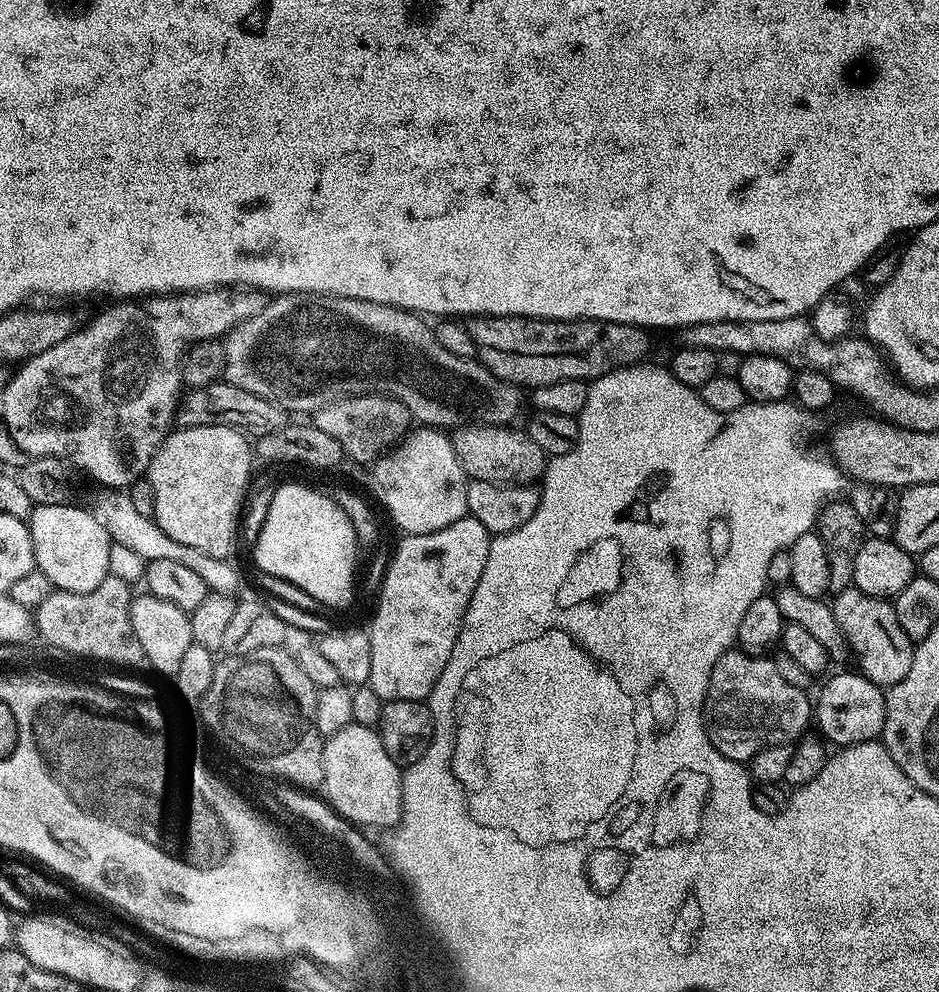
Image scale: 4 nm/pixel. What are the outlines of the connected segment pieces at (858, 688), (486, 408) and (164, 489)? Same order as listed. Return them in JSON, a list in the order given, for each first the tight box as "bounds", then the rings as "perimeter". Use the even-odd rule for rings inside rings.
[{"bounds":[814,670,886,746],"perimeter":[[[840,670],[837,672],[840,672],[837,674],[837,676],[832,676],[829,678],[828,681],[825,682],[824,685],[821,686],[820,688],[820,693],[817,694],[817,696],[814,696],[814,724],[815,727],[820,727],[820,732],[819,735],[823,737],[825,741],[829,745],[832,746],[847,746],[849,744],[861,744],[862,742],[870,742],[871,740],[879,741],[881,737],[883,737],[884,734],[884,723],[886,722],[886,692],[885,689],[881,688],[880,685],[875,684],[874,682],[870,682],[867,680],[866,677],[864,677],[859,671],[853,670],[853,672],[844,672],[848,670]]]},{"bounds":[222,294,522,430],"perimeter":[[[280,294],[269,299],[267,306],[262,310],[262,314],[256,314],[254,318],[250,318],[246,323],[233,329],[223,341],[222,347],[228,363],[224,371],[227,383],[238,386],[242,390],[250,390],[250,394],[258,394],[258,398],[266,398],[277,408],[284,409],[285,413],[288,414],[292,414],[292,412],[315,414],[341,398],[379,394],[390,396],[393,400],[406,405],[410,410],[413,421],[441,430],[455,430],[470,424],[512,426],[517,423],[516,419],[520,416],[520,395],[522,395],[522,392],[517,385],[507,384],[506,381],[500,380],[489,368],[484,367],[479,359],[467,360],[466,358],[458,358],[458,354],[450,354],[450,350],[445,350],[442,347],[442,342],[438,342],[435,327],[425,317],[415,312],[408,312],[405,308],[391,308],[378,302],[366,302],[365,300],[342,298],[341,296]]]},{"bounds":[146,426,254,560],"perimeter":[[[180,426],[169,432],[158,454],[150,462],[146,479],[154,486],[155,522],[174,542],[192,546],[219,560],[229,559],[233,554],[232,543],[238,540],[238,525],[241,523],[242,505],[246,500],[252,470],[254,448],[249,437],[239,428],[230,426]]]}]

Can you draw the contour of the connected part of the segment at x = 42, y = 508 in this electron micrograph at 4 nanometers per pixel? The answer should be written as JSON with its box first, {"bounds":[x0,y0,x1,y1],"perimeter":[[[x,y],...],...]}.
{"bounds":[30,503,112,594],"perimeter":[[[75,503],[41,504],[30,519],[39,571],[50,578],[53,589],[86,594],[109,576],[112,535],[95,511],[75,508]]]}

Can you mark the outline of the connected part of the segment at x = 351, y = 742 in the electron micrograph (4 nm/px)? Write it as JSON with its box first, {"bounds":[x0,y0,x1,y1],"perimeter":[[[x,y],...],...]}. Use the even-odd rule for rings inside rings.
{"bounds":[323,723,404,829],"perimeter":[[[350,723],[324,741],[323,795],[338,815],[353,825],[395,829],[404,815],[404,777],[401,765],[386,750],[379,731]]]}

